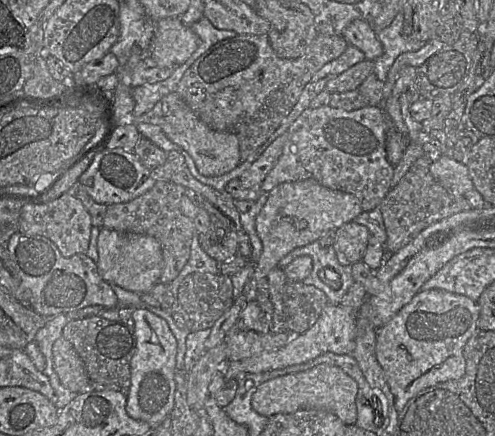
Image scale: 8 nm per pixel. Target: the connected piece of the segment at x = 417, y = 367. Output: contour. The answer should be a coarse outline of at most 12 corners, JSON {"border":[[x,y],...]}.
{"border":[[416,293],[377,329],[397,412],[465,374],[478,303]]}

